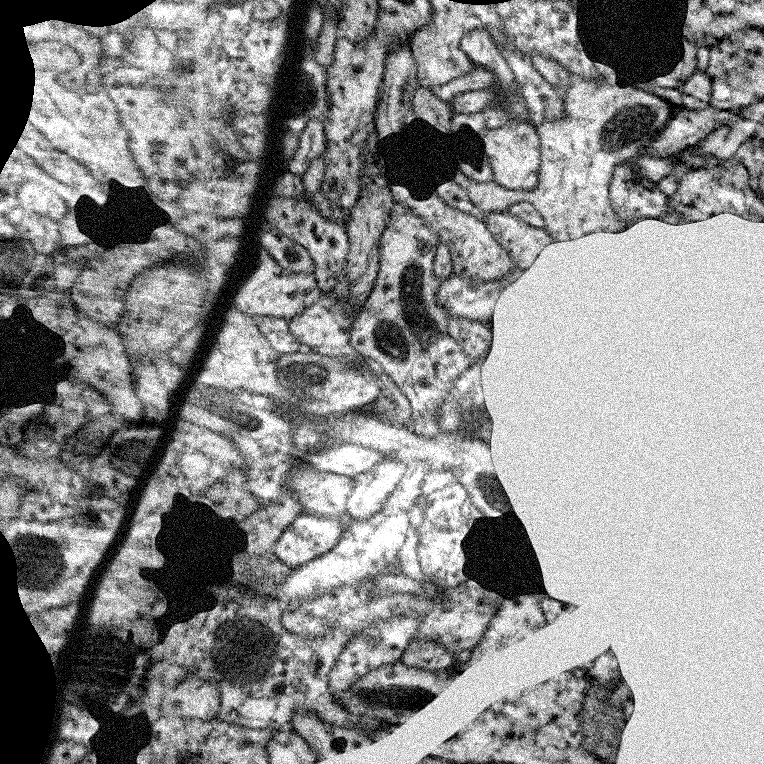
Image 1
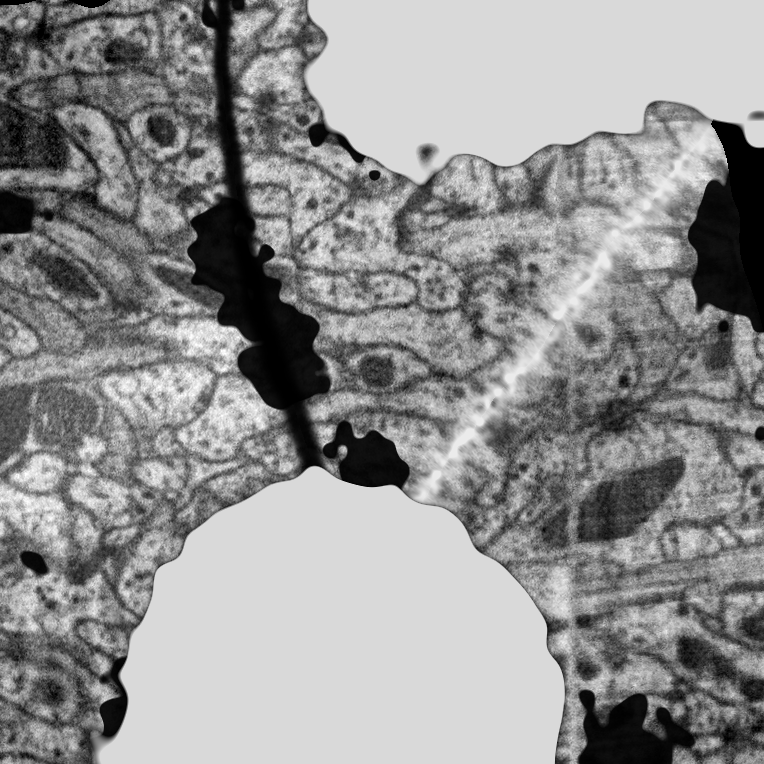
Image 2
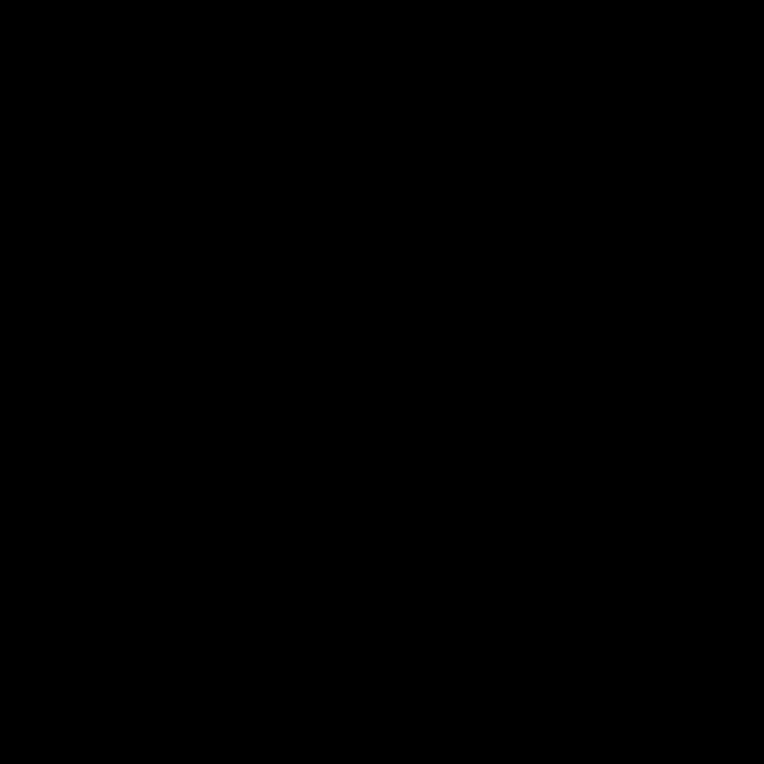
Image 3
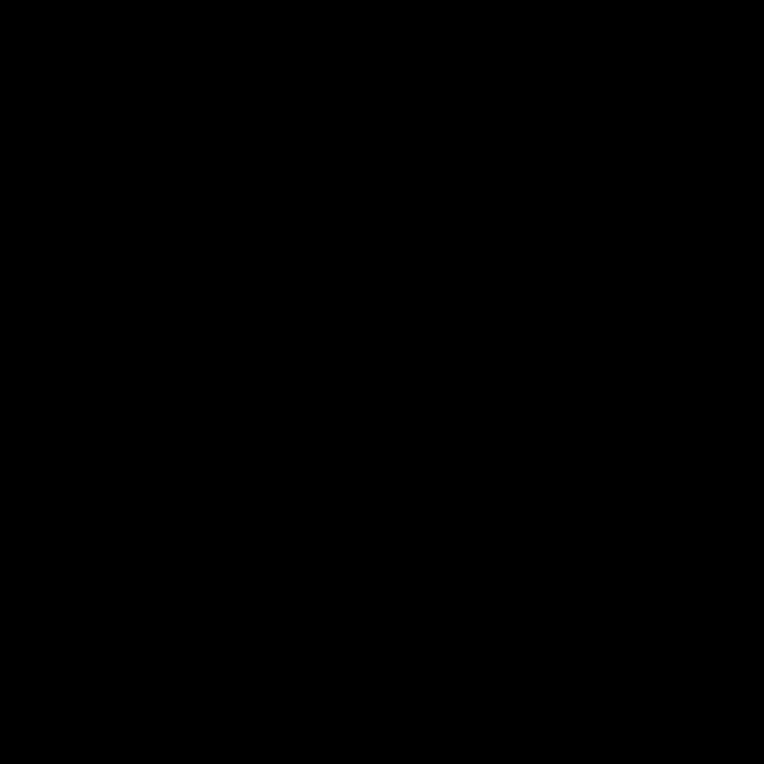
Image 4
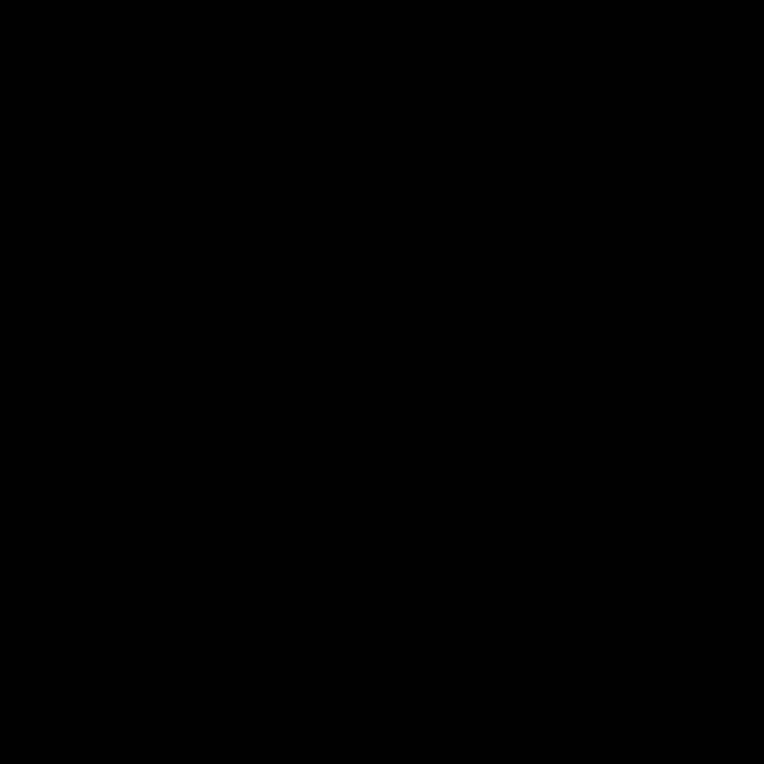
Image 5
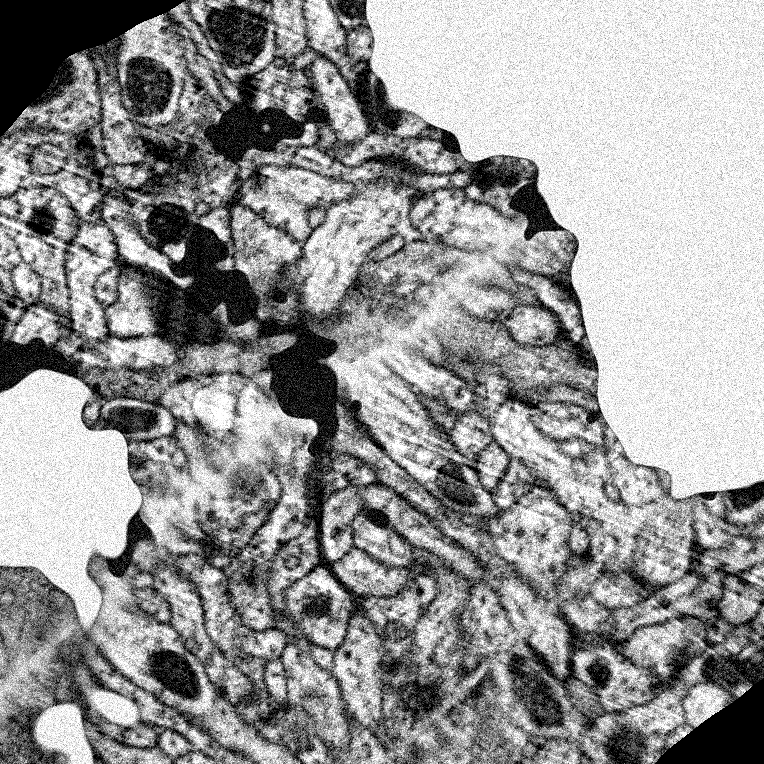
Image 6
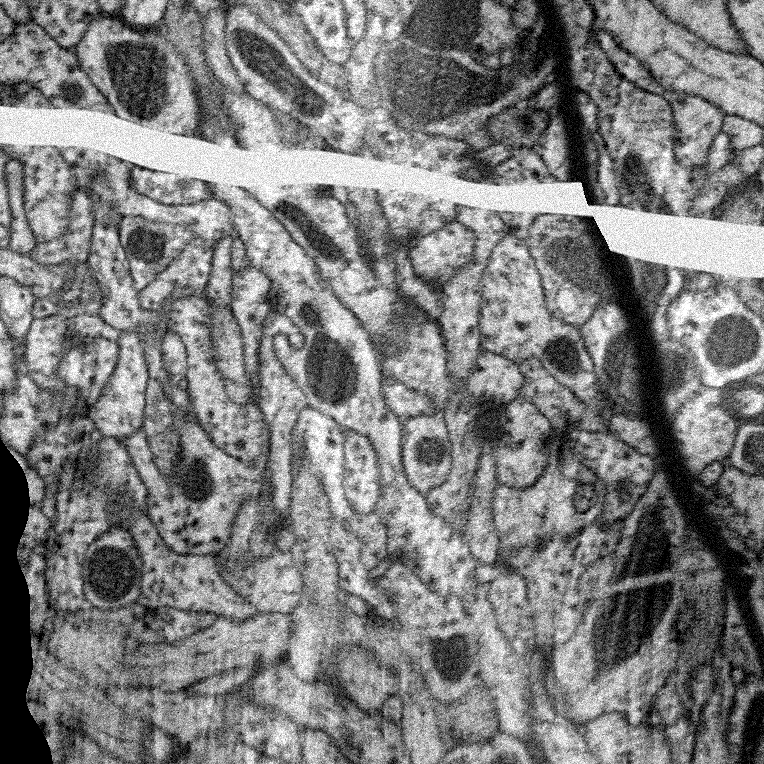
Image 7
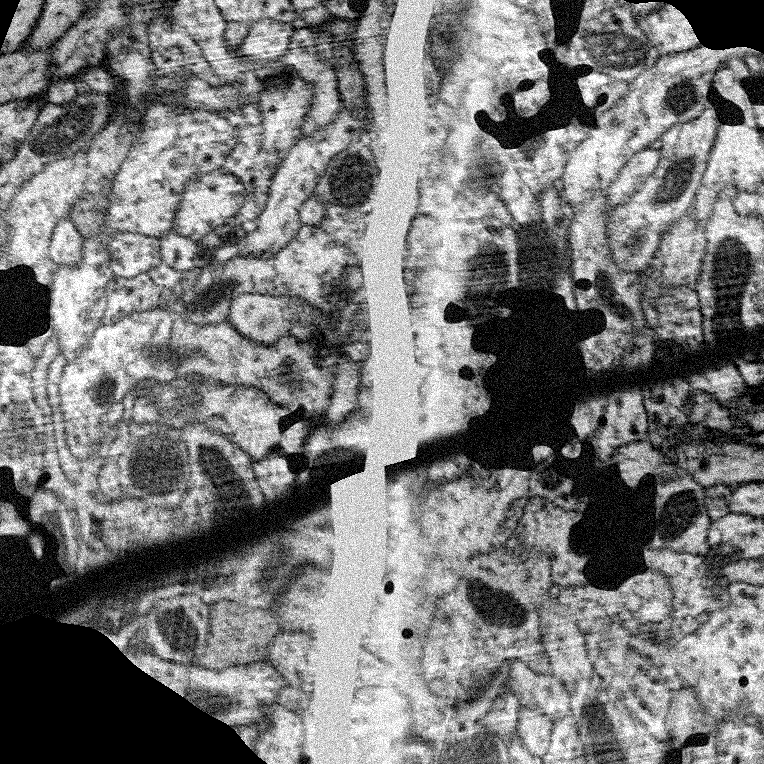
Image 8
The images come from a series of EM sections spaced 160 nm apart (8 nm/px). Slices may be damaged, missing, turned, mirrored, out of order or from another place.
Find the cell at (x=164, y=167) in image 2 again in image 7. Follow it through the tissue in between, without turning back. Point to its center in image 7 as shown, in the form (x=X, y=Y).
(x=192, y=269)

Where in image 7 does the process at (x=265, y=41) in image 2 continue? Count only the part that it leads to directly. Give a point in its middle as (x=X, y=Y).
(x=28, y=410)

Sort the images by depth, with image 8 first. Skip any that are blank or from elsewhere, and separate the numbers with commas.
8, 1, 6, 7, 2

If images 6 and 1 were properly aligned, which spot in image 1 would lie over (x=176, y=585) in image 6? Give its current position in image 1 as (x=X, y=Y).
(x=449, y=634)

